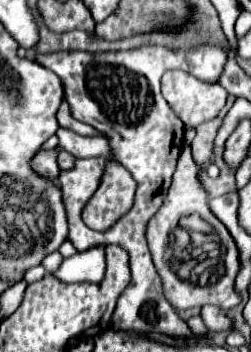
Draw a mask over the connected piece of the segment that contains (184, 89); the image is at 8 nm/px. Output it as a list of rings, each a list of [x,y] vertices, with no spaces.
[[[167,71],[161,81],[161,91],[185,127],[197,127],[217,117],[227,99],[221,85],[207,85],[185,71]]]

